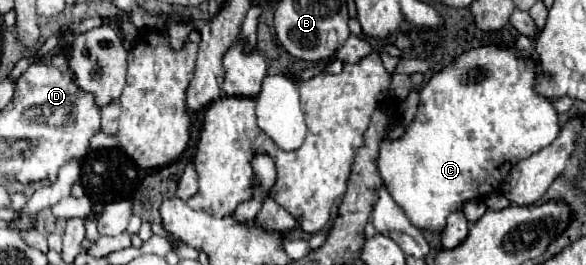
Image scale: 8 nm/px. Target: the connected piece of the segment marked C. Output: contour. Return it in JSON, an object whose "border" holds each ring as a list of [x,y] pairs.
{"border":[[[515,43],[469,49],[429,79],[419,93],[415,119],[399,139],[383,139],[375,159],[387,191],[413,225],[419,225],[423,231],[441,233],[449,213],[463,209],[467,201],[497,193],[517,161],[553,143],[559,135],[559,117],[553,101],[535,91],[535,79],[537,61],[521,55]]]}

